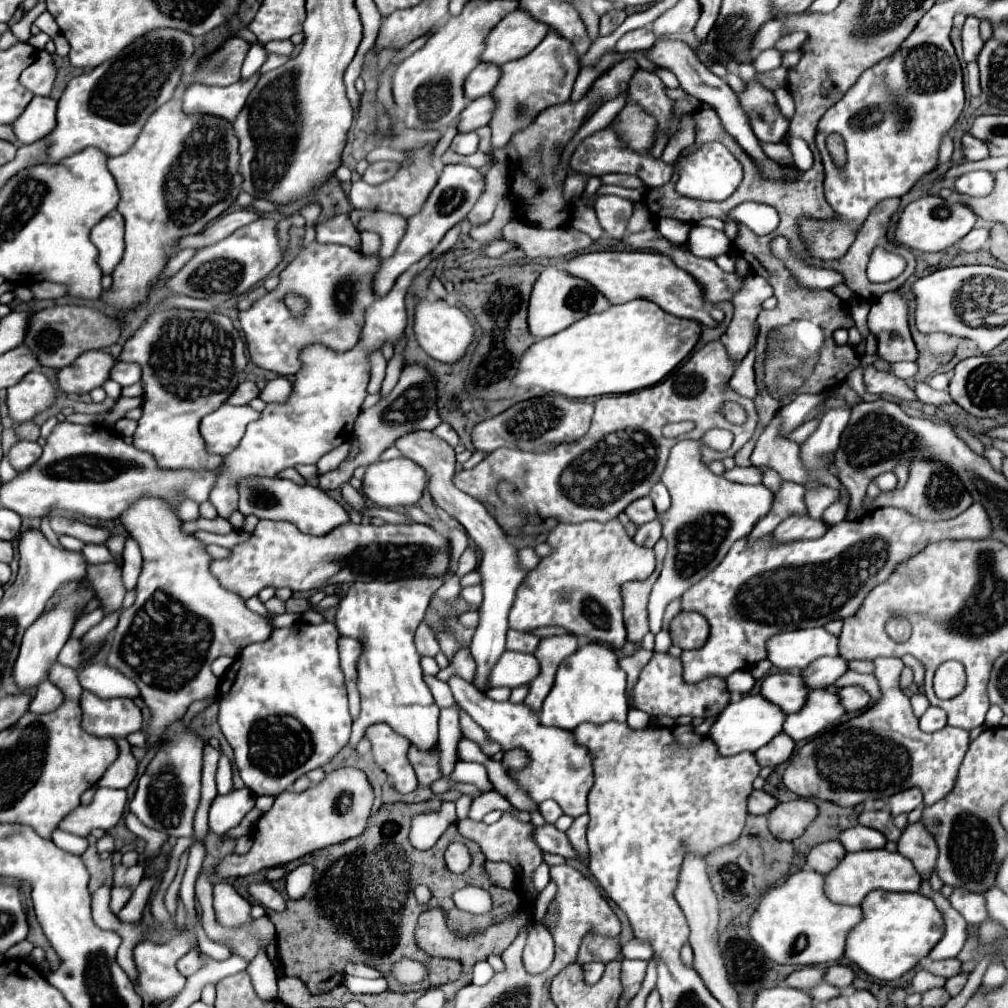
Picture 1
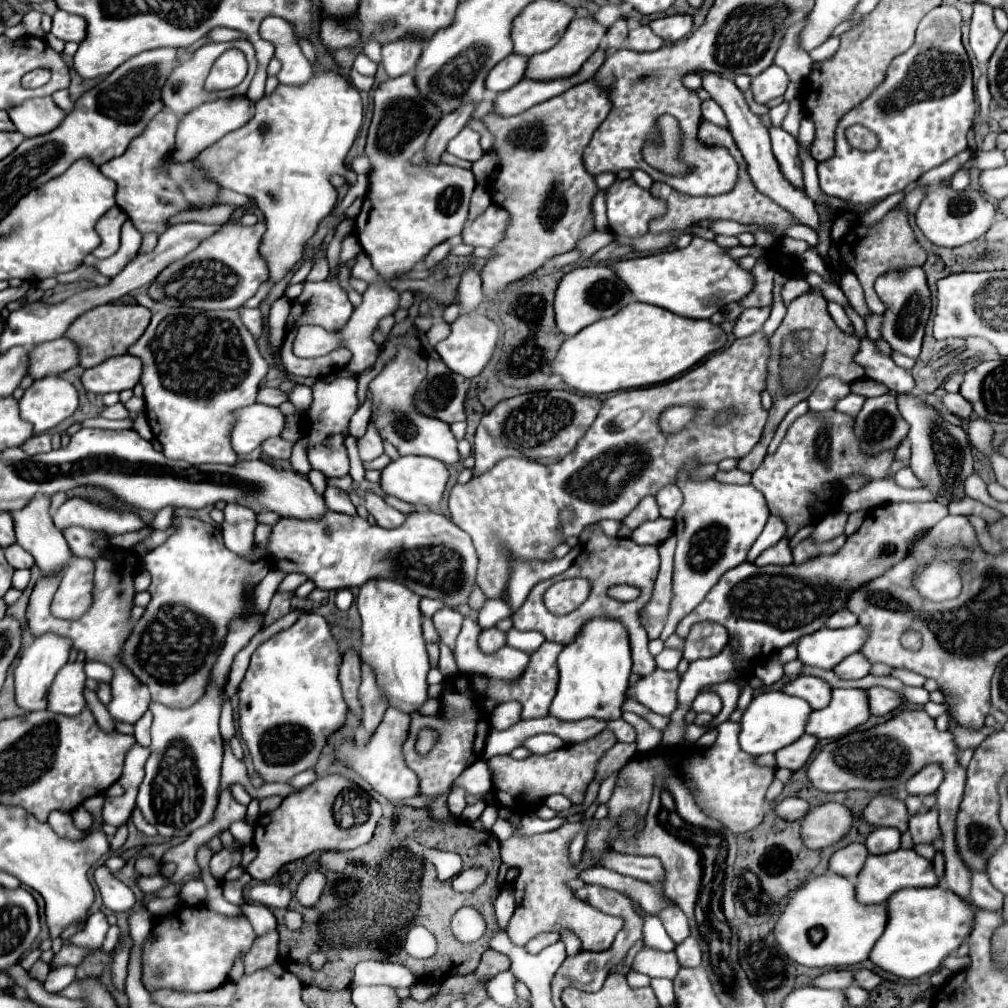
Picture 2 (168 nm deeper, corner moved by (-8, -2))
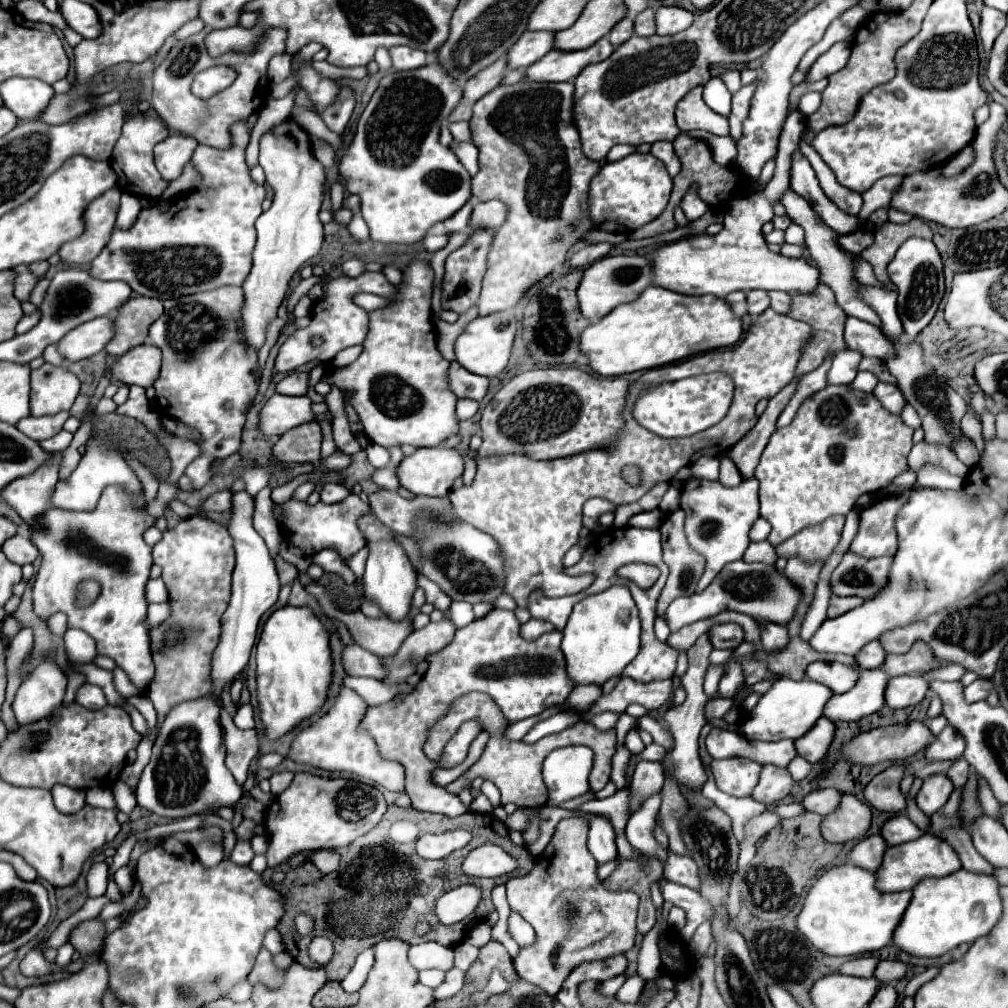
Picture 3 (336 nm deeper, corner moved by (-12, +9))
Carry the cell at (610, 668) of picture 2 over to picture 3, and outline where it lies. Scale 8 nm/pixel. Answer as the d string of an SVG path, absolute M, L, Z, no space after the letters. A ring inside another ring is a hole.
M610 586L608 590L582 598L572 608L562 634L566 670L576 684L604 684L608 678L620 676L640 648L640 618L630 590L626 586Z

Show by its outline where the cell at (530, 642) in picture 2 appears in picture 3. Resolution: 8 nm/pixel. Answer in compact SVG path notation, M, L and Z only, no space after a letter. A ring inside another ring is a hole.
M532 618L526 624L522 624L522 636L524 638L538 638L538 636L550 632L550 630L554 630L554 624L542 622L542 620L536 620L536 618Z

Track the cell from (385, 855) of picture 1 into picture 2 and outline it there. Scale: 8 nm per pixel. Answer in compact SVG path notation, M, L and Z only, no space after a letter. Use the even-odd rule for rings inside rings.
M394 807L394 817L382 817L376 825L374 837L356 849L344 851L348 865L342 873L326 873L326 887L322 897L312 907L302 907L296 899L292 899L290 909L296 909L304 923L298 931L290 931L284 925L284 911L272 909L278 919L280 933L280 965L294 973L304 985L316 985L326 991L346 989L352 983L354 967L360 961L388 961L406 965L416 977L430 979L432 983L442 983L454 975L470 975L474 967L480 963L480 955L488 949L494 931L498 931L498 921L494 913L494 901L490 899L492 891L498 891L498 869L500 869L500 853L498 841L492 833L474 831L466 823L458 821L434 821L434 817L424 809ZM404 839L416 839L420 845L434 849L470 849L478 847L480 851L474 859L466 855L464 867L482 867L488 871L488 879L476 887L472 893L460 893L452 887L450 881L440 881L436 877L434 865L422 861L414 853L410 853L402 843ZM460 907L474 907L484 917L488 929L486 935L476 943L460 943L450 931L450 919ZM416 925L426 927L438 941L438 951L430 959L414 959L404 951L404 939L408 931ZM324 953L326 963L322 969L310 969L308 955Z

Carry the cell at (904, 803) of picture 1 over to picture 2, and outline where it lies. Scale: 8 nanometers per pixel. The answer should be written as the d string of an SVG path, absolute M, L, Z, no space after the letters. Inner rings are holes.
M924 767L910 783L906 783L908 795L932 795L938 789L938 783L942 781L942 771L938 767Z

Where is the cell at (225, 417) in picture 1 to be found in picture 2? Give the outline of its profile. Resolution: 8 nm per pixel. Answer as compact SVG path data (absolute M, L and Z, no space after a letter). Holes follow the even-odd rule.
M258 403L234 411L234 419L232 447L238 455L252 453L258 449L262 439L280 435L284 427L284 415L278 411L278 407Z

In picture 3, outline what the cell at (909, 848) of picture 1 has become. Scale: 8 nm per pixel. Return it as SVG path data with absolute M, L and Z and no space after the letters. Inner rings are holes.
M932 774L924 780L920 792L916 794L916 802L926 816L932 816L946 804L952 790L954 784L946 774Z

